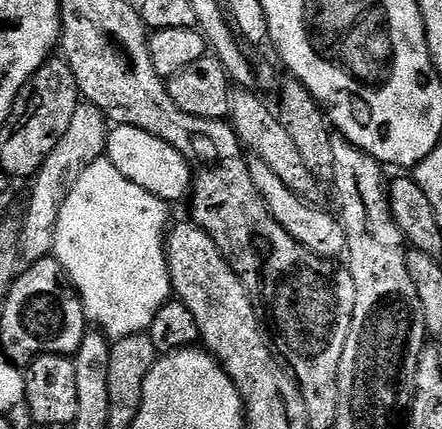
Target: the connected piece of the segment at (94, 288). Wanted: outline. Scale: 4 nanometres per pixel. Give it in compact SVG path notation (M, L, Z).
M106 156L99 158L88 168L84 168L84 172L80 172L76 184L72 184L72 188L60 208L60 216L56 220L56 232L54 233L53 257L57 258L58 263L66 269L66 277L70 279L74 289L78 291L78 296L82 299L82 307L86 313L87 323L94 325L95 322L98 325L95 327L111 340L132 336L133 334L147 333L152 320L156 320L156 312L160 312L164 303L171 301L172 285L170 283L168 260L166 259L166 235L172 222L170 210L171 207L161 198L157 198L155 194L148 192L140 184L134 184L132 180L128 180L128 176L124 176L124 172L120 172L120 168L116 168L116 164L112 164L109 157Z

